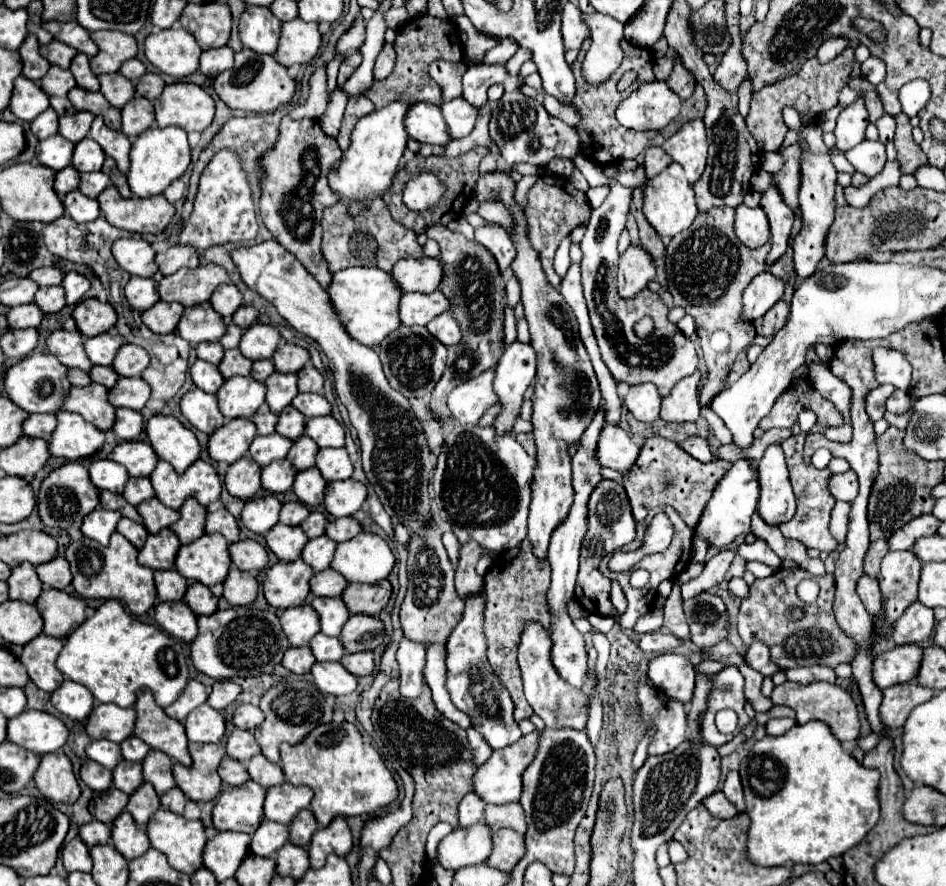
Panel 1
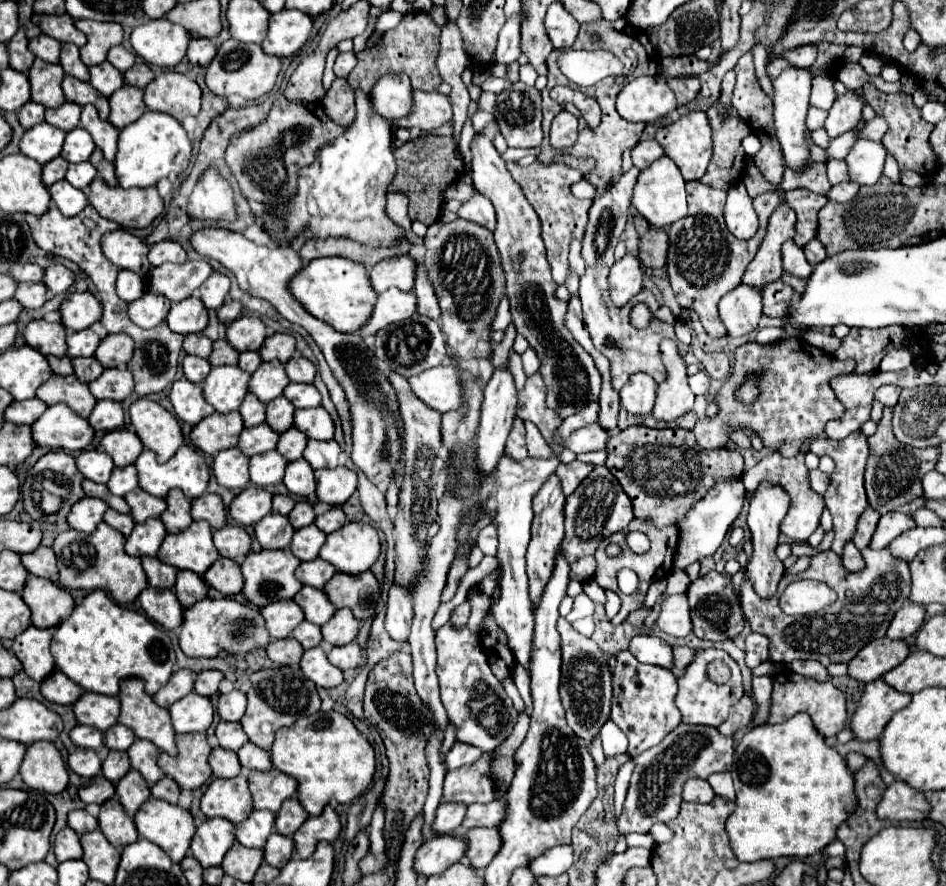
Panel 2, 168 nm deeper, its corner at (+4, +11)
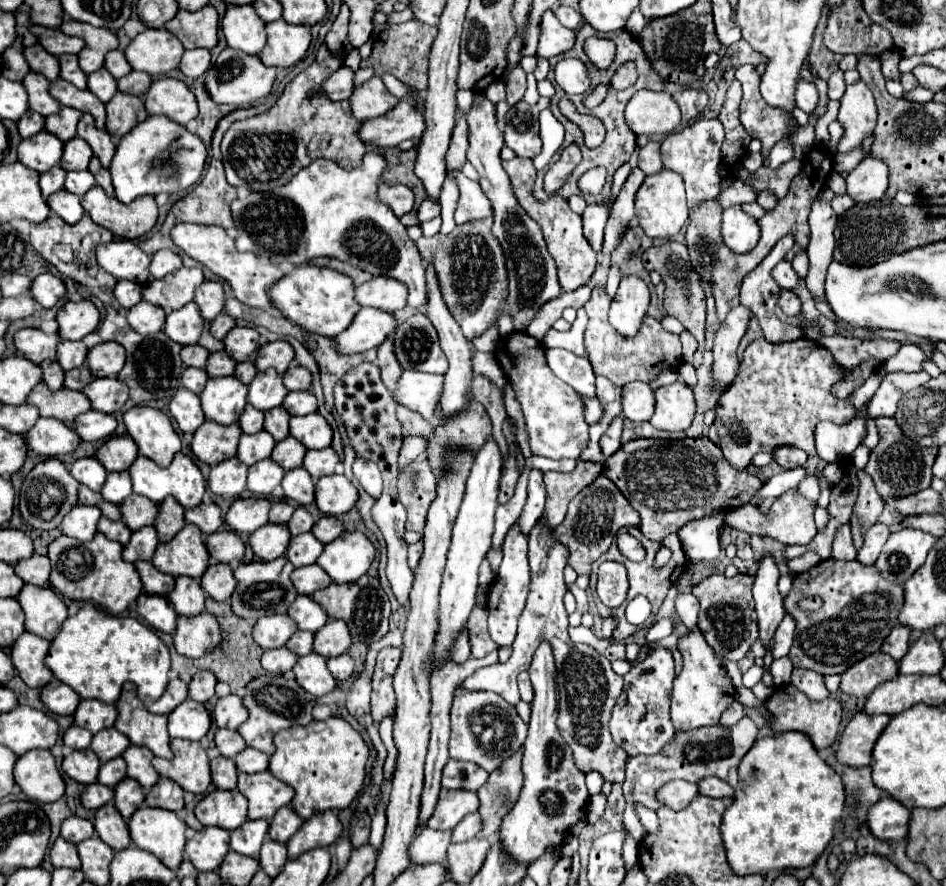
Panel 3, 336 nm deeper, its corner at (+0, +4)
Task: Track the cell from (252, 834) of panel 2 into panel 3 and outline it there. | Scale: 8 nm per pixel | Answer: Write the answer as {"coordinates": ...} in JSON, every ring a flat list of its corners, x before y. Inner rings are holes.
{"coordinates":[[246,820,246,824,232,830,230,848,238,854,256,858,266,840,266,832,268,832,266,820]]}

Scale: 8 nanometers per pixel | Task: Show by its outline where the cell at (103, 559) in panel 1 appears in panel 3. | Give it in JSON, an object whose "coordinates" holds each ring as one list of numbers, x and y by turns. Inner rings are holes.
{"coordinates":[[96,532,90,542,80,542,70,536,56,538,48,546,48,558,52,562,52,586,66,598,88,600,110,614,122,614,142,594,140,576,134,570,134,564,122,560,122,548,124,546,106,538,102,532]]}

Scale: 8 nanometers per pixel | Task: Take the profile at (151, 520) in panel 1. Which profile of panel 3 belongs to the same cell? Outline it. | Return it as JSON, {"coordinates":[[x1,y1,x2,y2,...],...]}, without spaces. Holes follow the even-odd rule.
{"coordinates":[[132,494,128,496,122,506,122,518,126,522,126,526,134,532,134,530,140,530,142,526,150,526,154,522,154,516,158,514,158,506,150,500,146,500,146,496,138,496,138,494]]}

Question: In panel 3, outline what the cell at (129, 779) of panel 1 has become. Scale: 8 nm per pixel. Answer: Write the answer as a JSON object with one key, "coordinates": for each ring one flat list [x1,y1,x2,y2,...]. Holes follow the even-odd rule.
{"coordinates":[[114,758,114,760,104,762,100,766,100,774,98,774,98,782,100,784,114,788,124,778,126,778,126,762,122,758]]}

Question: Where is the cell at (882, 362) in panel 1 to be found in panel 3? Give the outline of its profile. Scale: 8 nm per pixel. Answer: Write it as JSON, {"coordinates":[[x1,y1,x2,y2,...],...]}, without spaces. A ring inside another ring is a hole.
{"coordinates":[[904,344,896,356,884,362,886,372,918,372,926,360,926,352,916,344]]}

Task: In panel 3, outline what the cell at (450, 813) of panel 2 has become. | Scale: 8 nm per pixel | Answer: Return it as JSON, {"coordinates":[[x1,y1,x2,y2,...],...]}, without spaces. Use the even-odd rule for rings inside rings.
{"coordinates":[[424,828,410,844,410,858,414,864,446,862,446,850,452,844,450,832]]}

